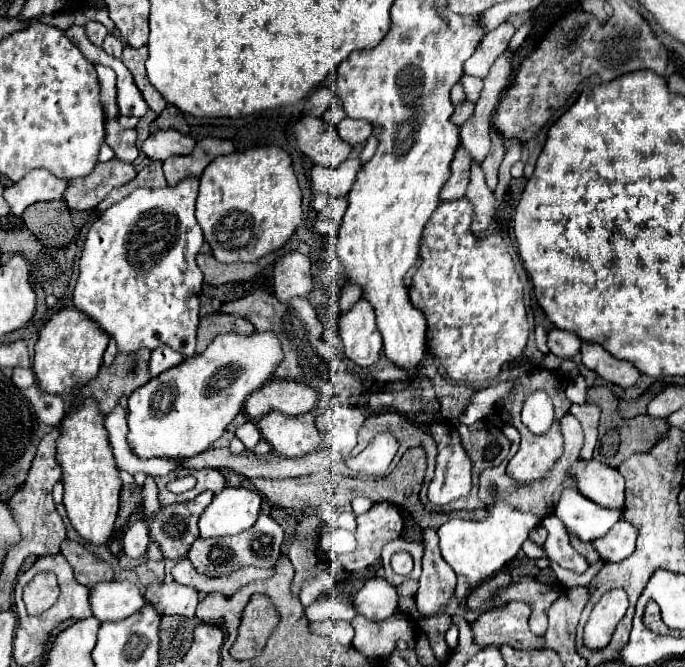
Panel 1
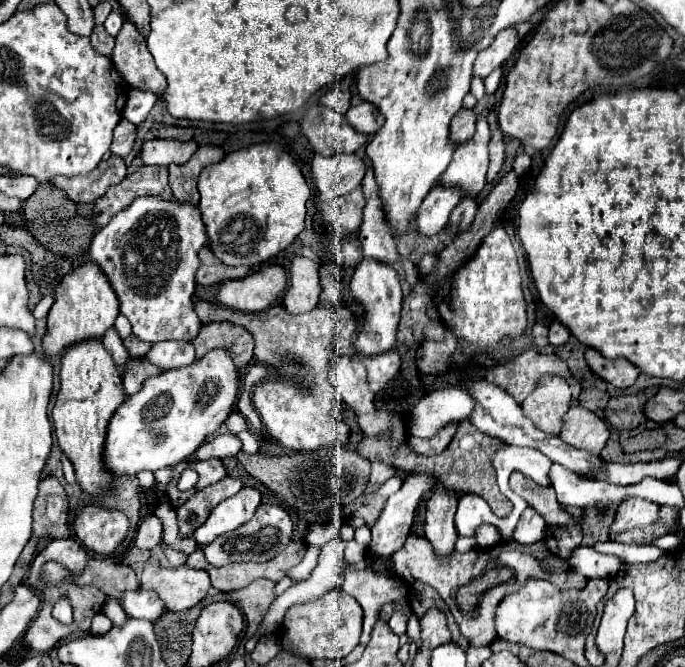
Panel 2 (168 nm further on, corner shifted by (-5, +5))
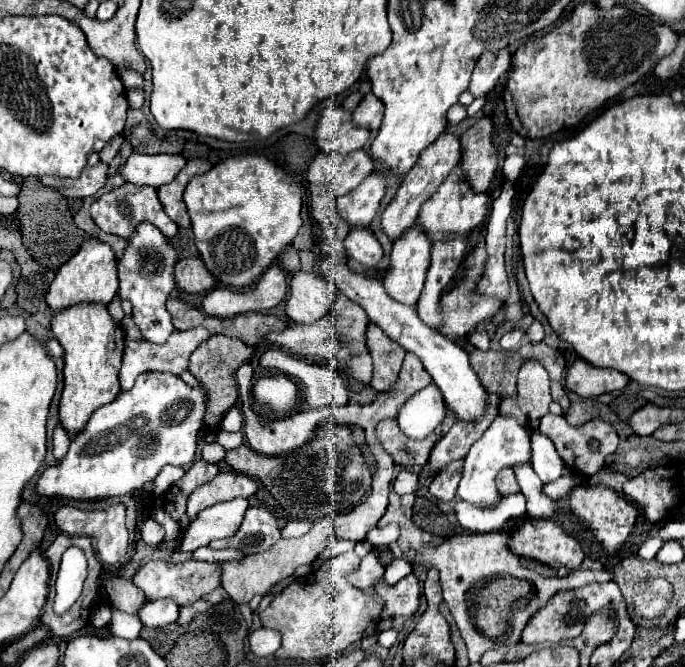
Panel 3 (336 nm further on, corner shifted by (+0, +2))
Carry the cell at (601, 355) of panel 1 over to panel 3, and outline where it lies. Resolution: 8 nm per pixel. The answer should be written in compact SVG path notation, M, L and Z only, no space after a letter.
M577 358L567 372L567 390L577 392L579 396L599 396L603 392L623 390L629 384L629 378L619 370L595 368L583 358Z

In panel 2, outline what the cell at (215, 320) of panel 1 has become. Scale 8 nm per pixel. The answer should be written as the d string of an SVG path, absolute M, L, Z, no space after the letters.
M232 323L202 325L198 337L192 343L196 347L196 359L202 359L208 351L214 349L228 351L234 357L238 373L242 373L248 367L248 361L252 361L252 349L254 349L252 335L244 327Z

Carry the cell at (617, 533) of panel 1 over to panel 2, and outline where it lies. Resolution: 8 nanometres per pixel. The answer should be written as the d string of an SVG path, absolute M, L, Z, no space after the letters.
M630 497L630 501L622 501L622 505L618 505L608 533L616 535L616 533L632 531L636 527L650 525L652 521L658 519L658 511L660 511L658 503L646 501L642 497Z

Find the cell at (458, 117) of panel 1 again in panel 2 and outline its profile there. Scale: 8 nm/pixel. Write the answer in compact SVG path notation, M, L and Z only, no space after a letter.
M460 109L450 123L450 137L454 137L454 141L458 141L458 145L460 145L474 135L474 127L476 127L474 111L472 109Z

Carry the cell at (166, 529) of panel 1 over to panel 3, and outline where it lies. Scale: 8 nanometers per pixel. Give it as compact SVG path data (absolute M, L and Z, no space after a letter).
M221 472L217 474L209 484L203 484L197 488L187 502L187 516L189 522L205 508L223 502L223 500L233 500L233 498L249 498L257 490L257 484L253 478L243 476L243 474L233 474L233 472Z

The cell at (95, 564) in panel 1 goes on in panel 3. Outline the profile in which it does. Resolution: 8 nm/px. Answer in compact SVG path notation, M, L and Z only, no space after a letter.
M113 576L105 582L105 592L111 604L127 614L137 614L141 604L145 602L145 594L127 578Z

